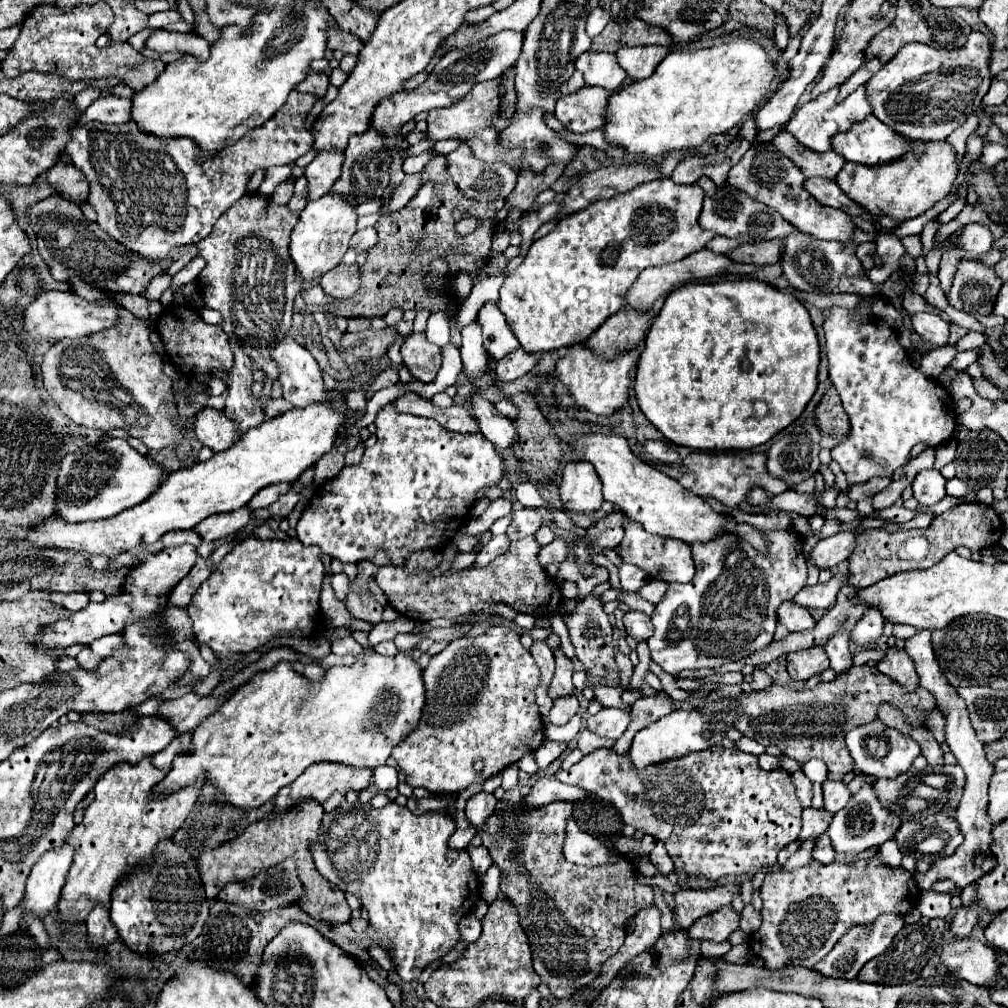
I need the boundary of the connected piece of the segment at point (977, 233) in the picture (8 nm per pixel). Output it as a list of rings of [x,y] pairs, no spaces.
[[[979,224],[963,226],[961,234],[953,244],[953,248],[959,248],[965,252],[963,260],[975,260],[975,262],[983,262],[983,258],[991,252],[991,246],[993,246],[991,230],[979,228]]]

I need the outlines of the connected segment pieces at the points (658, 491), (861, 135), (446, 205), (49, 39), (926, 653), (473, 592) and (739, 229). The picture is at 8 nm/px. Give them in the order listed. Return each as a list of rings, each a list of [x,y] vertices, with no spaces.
[[[587,434],[577,438],[573,446],[573,460],[587,460],[595,466],[601,484],[603,484],[603,498],[619,506],[631,520],[643,524],[649,534],[675,538],[687,544],[695,542],[711,542],[721,534],[735,534],[737,538],[749,542],[761,554],[767,554],[767,538],[761,530],[747,522],[737,522],[727,514],[715,512],[703,496],[693,494],[691,490],[683,488],[677,480],[669,478],[667,474],[655,470],[653,466],[641,462],[629,448],[623,436],[615,434]]]
[[[873,114],[859,126],[847,130],[847,134],[837,134],[833,142],[835,152],[843,154],[847,162],[857,164],[883,164],[901,156],[907,148],[905,138],[895,134]]]
[[[437,155],[431,158],[429,164],[423,168],[423,184],[417,194],[407,202],[405,208],[401,208],[395,214],[389,214],[387,218],[381,216],[375,224],[379,240],[369,250],[367,262],[361,266],[361,288],[359,294],[347,298],[347,310],[345,300],[333,300],[327,298],[321,290],[321,286],[313,286],[309,290],[303,290],[301,296],[307,304],[317,304],[329,310],[335,316],[375,316],[375,314],[387,314],[393,306],[401,306],[403,310],[421,310],[427,308],[431,312],[445,310],[451,304],[451,298],[445,296],[431,296],[425,290],[427,278],[451,278],[459,272],[473,272],[485,266],[487,252],[491,250],[491,236],[493,230],[477,230],[475,238],[459,238],[453,232],[453,224],[459,218],[465,216],[479,216],[483,220],[489,220],[491,208],[493,212],[501,210],[505,206],[505,200],[497,200],[493,204],[479,204],[475,212],[475,200],[467,200],[459,188],[455,188],[455,182],[451,180],[447,172],[447,158]]]
[[[105,2],[82,4],[68,12],[61,12],[54,3],[41,4],[31,12],[31,18],[23,22],[21,34],[9,50],[7,58],[1,62],[5,76],[19,76],[27,70],[55,72],[71,80],[93,80],[103,76],[117,76],[121,82],[129,84],[135,92],[141,92],[165,70],[163,60],[145,58],[129,42],[111,42],[105,48],[97,48],[95,40],[111,24],[111,8]]]
[[[917,630],[917,634],[905,642],[905,652],[915,662],[915,670],[917,670],[917,676],[919,676],[919,686],[927,688],[937,700],[937,708],[943,712],[943,716],[947,720],[945,722],[945,742],[949,744],[951,752],[955,754],[955,758],[959,760],[959,764],[961,764],[961,768],[965,770],[965,776],[967,776],[965,794],[963,794],[963,798],[957,806],[957,812],[955,812],[955,820],[963,828],[963,836],[965,836],[963,844],[951,856],[937,858],[931,864],[929,872],[915,874],[915,878],[917,878],[917,884],[919,884],[921,890],[931,890],[933,884],[939,882],[939,880],[951,880],[951,882],[955,882],[955,888],[949,890],[949,894],[959,896],[961,890],[967,884],[979,880],[981,876],[985,876],[987,872],[991,872],[995,868],[995,864],[991,860],[991,850],[989,850],[989,846],[993,842],[993,838],[991,838],[991,820],[987,818],[989,780],[993,776],[993,766],[985,758],[985,744],[975,738],[975,730],[971,728],[969,714],[967,714],[963,698],[959,698],[957,690],[943,678],[943,674],[939,670],[939,664],[935,660],[933,648],[931,648],[931,630]]]
[[[527,536],[517,542],[511,542],[509,550],[485,568],[471,566],[433,576],[431,570],[409,572],[405,566],[389,564],[379,568],[375,582],[385,592],[387,600],[391,602],[391,608],[415,622],[427,622],[433,618],[459,618],[463,614],[469,614],[471,608],[479,602],[503,602],[517,612],[547,618],[559,612],[563,596],[539,564],[539,550],[541,544],[535,540],[535,536]]]
[[[725,184],[721,188],[717,188],[717,192],[713,196],[705,198],[703,204],[703,212],[699,216],[699,224],[705,230],[711,230],[719,236],[727,236],[727,238],[735,238],[739,242],[763,242],[763,240],[775,240],[775,238],[785,238],[791,232],[795,232],[795,226],[791,226],[791,222],[783,220],[783,216],[779,216],[779,212],[767,208],[765,204],[753,200],[749,194]]]

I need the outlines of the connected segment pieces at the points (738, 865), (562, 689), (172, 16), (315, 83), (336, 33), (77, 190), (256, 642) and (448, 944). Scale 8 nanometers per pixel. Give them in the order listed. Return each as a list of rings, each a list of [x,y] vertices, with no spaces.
[[[713,746],[711,750],[687,754],[687,758],[663,760],[645,766],[643,770],[631,766],[629,754],[617,754],[609,748],[599,748],[589,752],[571,770],[557,770],[557,778],[611,802],[621,812],[625,824],[631,824],[637,830],[645,830],[645,834],[665,842],[677,870],[709,880],[719,880],[721,876],[757,874],[759,870],[777,864],[775,860],[779,850],[795,842],[801,832],[803,806],[795,796],[791,774],[783,768],[765,772],[759,768],[755,754],[747,754],[737,748]]]
[[[557,650],[555,652],[555,662],[557,662],[557,668],[555,668],[553,682],[549,686],[549,696],[553,700],[565,698],[565,696],[573,696],[575,694],[575,686],[571,682],[571,674],[573,674],[571,660],[561,650]]]
[[[157,12],[157,14],[151,14],[149,16],[149,26],[151,28],[167,28],[169,24],[175,24],[179,22],[181,14],[179,12]]]
[[[309,72],[307,78],[303,82],[299,82],[297,90],[299,92],[307,92],[307,94],[313,94],[317,98],[323,98],[327,94],[327,88],[329,88],[329,76],[327,74],[317,74],[317,72]]]
[[[331,30],[327,46],[331,50],[341,50],[343,54],[351,54],[351,56],[359,54],[359,50],[363,48],[363,44],[357,38],[353,38],[353,34],[343,34],[341,30]]]
[[[57,162],[51,170],[47,170],[47,180],[61,192],[63,198],[79,202],[87,198],[87,180],[83,178],[83,174],[79,174],[79,170],[75,170],[71,164],[63,164]]]
[[[245,538],[219,562],[219,570],[215,570],[215,574],[207,578],[203,586],[199,586],[195,598],[191,598],[187,606],[189,616],[193,620],[193,632],[197,636],[197,642],[209,644],[217,656],[227,658],[229,654],[235,652],[251,652],[281,632],[303,630],[305,634],[311,634],[321,622],[319,594],[325,568],[319,558],[321,558],[319,548],[303,546],[297,538],[289,538],[287,542],[277,538],[273,540]]]
[[[389,802],[387,806],[383,806],[383,808],[379,808],[379,810],[373,808],[371,804],[359,804],[359,806],[355,808],[355,812],[345,812],[345,814],[343,814],[339,808],[333,810],[333,812],[325,812],[325,814],[323,814],[323,820],[321,820],[321,826],[319,826],[319,834],[321,834],[321,836],[319,836],[317,842],[311,844],[311,856],[313,856],[315,866],[317,866],[317,870],[321,872],[321,876],[327,878],[331,884],[335,884],[339,890],[343,890],[343,892],[353,892],[353,894],[357,894],[357,896],[361,898],[363,908],[367,908],[367,912],[369,912],[369,924],[371,924],[371,928],[377,932],[379,942],[391,946],[389,956],[391,956],[391,960],[393,960],[393,964],[395,964],[395,972],[397,972],[397,974],[401,976],[401,980],[405,980],[405,982],[415,982],[415,980],[419,980],[419,976],[421,976],[421,972],[423,972],[423,968],[425,968],[427,964],[431,964],[433,960],[439,960],[441,956],[445,956],[445,954],[461,940],[459,920],[461,920],[465,914],[469,914],[469,912],[475,908],[477,900],[481,898],[479,880],[477,880],[477,874],[475,874],[473,868],[471,868],[471,858],[469,858],[467,850],[453,850],[453,848],[449,848],[449,844],[447,844],[447,840],[449,840],[449,836],[451,836],[453,832],[455,832],[455,822],[453,822],[451,818],[447,818],[445,814],[435,814],[435,812],[431,812],[431,814],[421,814],[421,816],[417,816],[417,814],[411,814],[405,806],[399,806],[399,804],[395,804],[395,802]]]

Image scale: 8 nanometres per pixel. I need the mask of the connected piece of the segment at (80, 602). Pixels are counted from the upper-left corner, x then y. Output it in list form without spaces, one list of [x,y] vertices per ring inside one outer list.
[[[45,592],[47,600],[53,604],[59,604],[67,610],[81,610],[83,606],[89,604],[89,596],[87,594],[59,594],[59,592]]]

